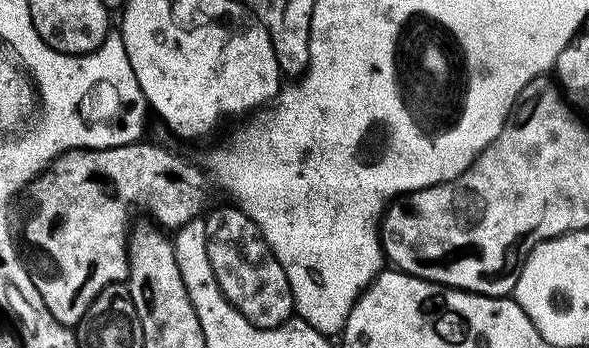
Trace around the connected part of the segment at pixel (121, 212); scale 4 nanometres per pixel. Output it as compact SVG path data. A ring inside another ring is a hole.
M141 141L124 147L68 151L32 181L26 191L28 216L24 219L22 258L42 301L46 301L46 309L60 324L69 329L75 328L86 309L90 309L94 297L98 297L106 285L127 280L128 218L135 207L149 211L157 219L153 220L164 229L179 229L190 220L201 218L204 202L208 199L210 179L201 168L200 171L166 148Z

